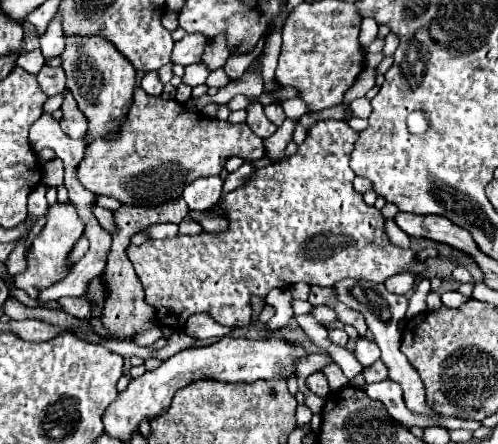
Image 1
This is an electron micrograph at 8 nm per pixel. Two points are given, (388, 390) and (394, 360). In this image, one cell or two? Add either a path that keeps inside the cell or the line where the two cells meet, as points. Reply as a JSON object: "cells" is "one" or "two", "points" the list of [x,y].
{"cells":"two","points":[[388,379],[400,385],[408,409],[411,409],[415,414],[422,414],[424,416],[438,415]]}

